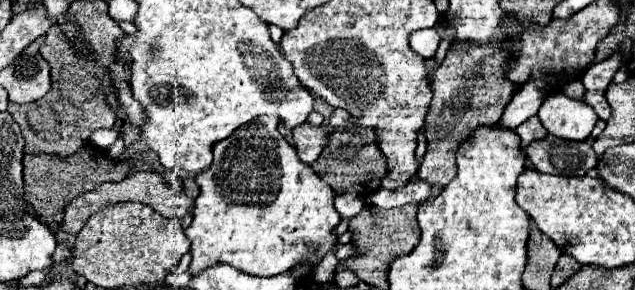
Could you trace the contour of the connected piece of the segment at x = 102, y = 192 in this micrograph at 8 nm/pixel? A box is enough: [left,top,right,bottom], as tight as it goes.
[60,171,192,235]

